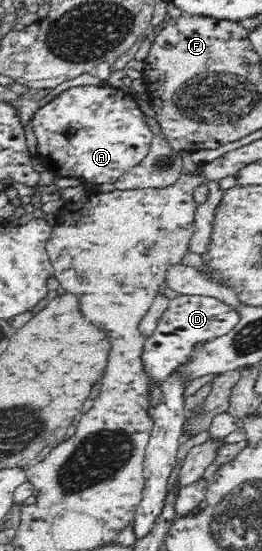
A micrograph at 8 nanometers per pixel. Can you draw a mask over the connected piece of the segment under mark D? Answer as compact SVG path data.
M181 295L170 299L159 328L151 337L146 338L141 355L145 374L149 376L150 392L161 379L173 374L182 366L201 341L211 341L231 332L239 323L240 316L225 299L203 295Z

